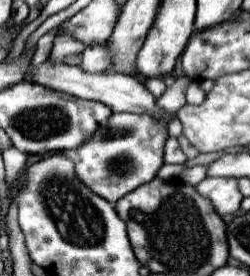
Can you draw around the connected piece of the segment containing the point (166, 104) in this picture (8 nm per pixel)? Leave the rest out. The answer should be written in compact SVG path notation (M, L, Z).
M187 76L177 78L177 80L175 80L175 84L173 84L171 88L167 88L167 90L165 90L165 94L157 100L157 106L159 106L163 112L167 112L169 116L175 116L175 114L177 114L177 110L179 110L181 106L185 106L183 86L185 86L187 82L191 82Z

